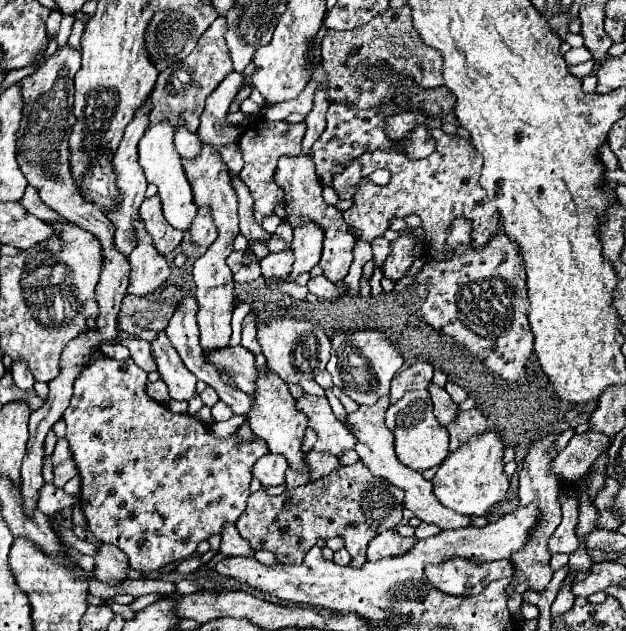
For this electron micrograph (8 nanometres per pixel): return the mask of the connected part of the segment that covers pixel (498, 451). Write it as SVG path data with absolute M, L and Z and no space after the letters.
M485 430L473 436L469 442L451 452L439 466L433 482L433 492L437 500L451 510L465 516L485 516L491 506L501 502L509 490L509 478L503 472L503 440L497 432Z

